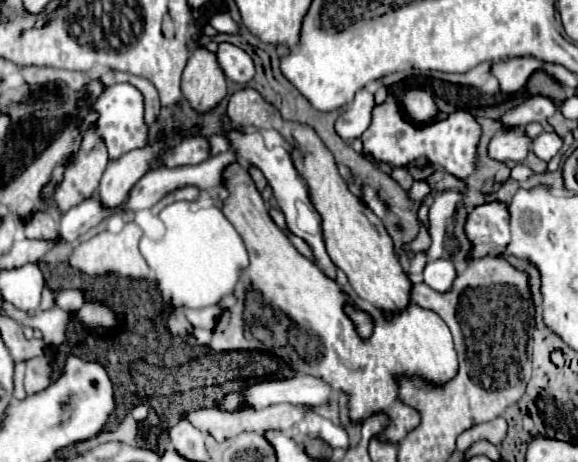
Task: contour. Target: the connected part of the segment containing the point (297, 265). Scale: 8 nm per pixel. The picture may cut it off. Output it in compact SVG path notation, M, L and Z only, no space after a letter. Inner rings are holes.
M234 166L234 170L226 174L226 186L230 190L230 196L226 202L222 202L222 212L244 240L250 264L242 272L242 278L238 280L234 292L238 302L222 314L220 322L214 328L212 350L262 350L280 358L298 374L310 374L324 380L332 390L344 392L348 396L348 418L352 424L360 426L374 414L386 414L390 418L390 424L378 432L378 438L382 442L398 444L402 438L406 438L408 432L420 426L420 412L400 400L398 382L402 378L418 376L426 384L438 388L448 384L458 374L458 356L448 326L442 322L442 318L438 318L438 314L424 310L418 304L410 304L408 310L404 310L402 314L386 318L388 324L382 324L378 318L374 318L374 338L370 338L370 342L362 342L362 338L354 334L350 318L342 314L342 290L338 290L338 286L334 286L330 278L322 278L322 270L318 270L312 260L304 258L292 246L286 232L272 222L250 174L242 166Z

